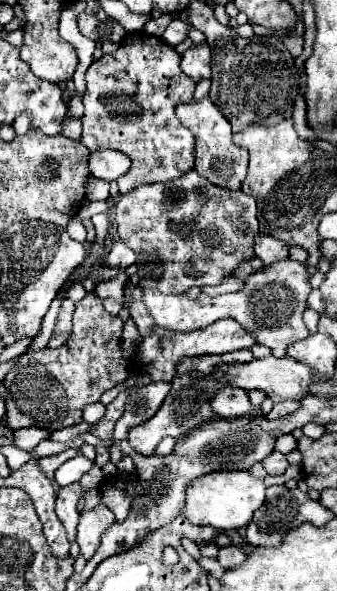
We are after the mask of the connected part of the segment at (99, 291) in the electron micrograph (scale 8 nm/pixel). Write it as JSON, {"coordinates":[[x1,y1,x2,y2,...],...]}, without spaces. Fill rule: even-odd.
{"coordinates":[[120,270,116,276,113,278,99,282,96,285,95,293,97,296,104,300,105,298,111,298,114,297,116,294,118,294,118,300,120,305,123,307,123,284,125,284,126,279,128,278,128,275,125,273,124,270]]}

